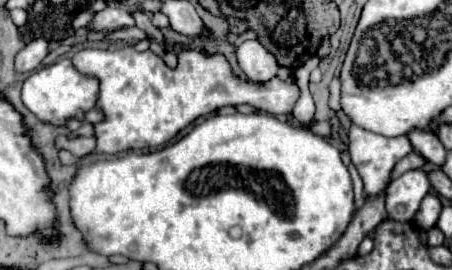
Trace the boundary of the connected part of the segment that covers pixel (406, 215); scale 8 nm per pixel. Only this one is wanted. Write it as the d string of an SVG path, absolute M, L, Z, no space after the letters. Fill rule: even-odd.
M409 170L395 178L385 192L387 218L397 222L413 222L421 200L429 192L429 180L423 170Z

